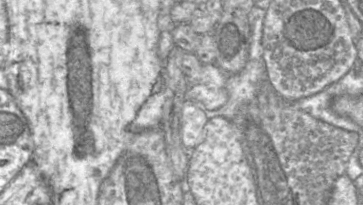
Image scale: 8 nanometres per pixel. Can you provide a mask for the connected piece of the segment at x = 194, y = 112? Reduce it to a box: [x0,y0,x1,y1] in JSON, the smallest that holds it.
[180,100,209,150]

